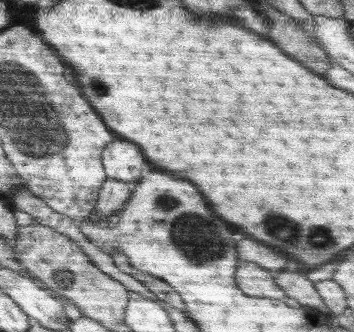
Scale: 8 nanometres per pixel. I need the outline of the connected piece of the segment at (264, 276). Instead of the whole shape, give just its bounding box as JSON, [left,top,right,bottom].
[235,263,286,301]

